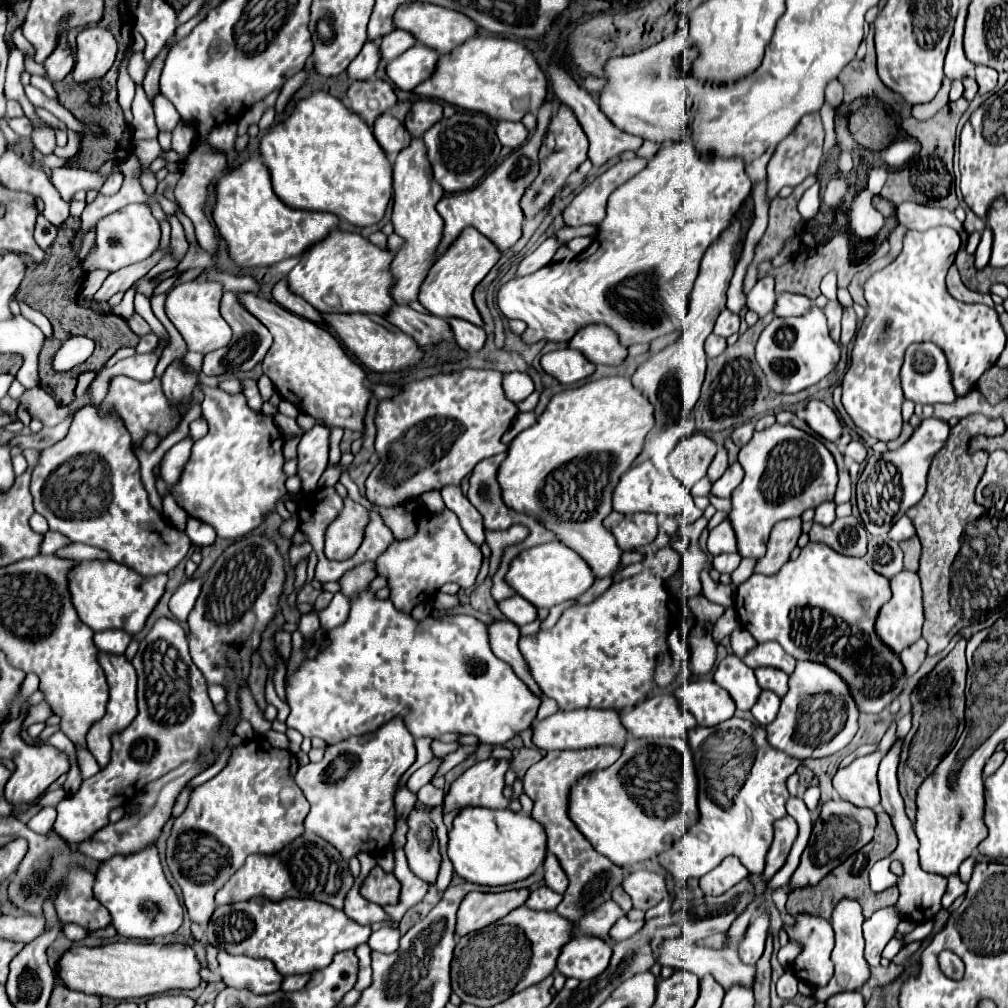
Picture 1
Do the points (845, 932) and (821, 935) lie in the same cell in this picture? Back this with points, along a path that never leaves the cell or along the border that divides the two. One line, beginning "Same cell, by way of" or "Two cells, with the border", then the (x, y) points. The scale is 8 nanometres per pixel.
Two cells, with the border (817, 989), (827, 986), (833, 976), (834, 965), (831, 953), (836, 945), (836, 935), (831, 921)

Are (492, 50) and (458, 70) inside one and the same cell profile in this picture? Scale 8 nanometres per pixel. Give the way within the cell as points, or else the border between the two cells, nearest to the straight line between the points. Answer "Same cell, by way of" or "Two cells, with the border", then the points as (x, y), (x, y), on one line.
Same cell, by way of (475, 65)

